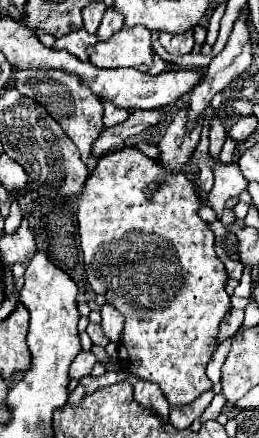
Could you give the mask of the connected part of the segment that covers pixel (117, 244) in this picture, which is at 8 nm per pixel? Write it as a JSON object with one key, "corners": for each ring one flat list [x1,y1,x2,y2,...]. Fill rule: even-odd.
{"corners":[[135,147,105,153,99,157,81,193,77,221,91,289,125,315,125,329,117,355,121,367,139,379,157,383,167,397,169,407,183,407,213,387,205,375,205,367,219,345,219,323,231,309,225,291,229,275,215,253,215,237,209,223,199,217,201,199,195,193,193,181,183,173,171,173,167,181,163,181,163,177,167,177,167,173,163,173,159,159,151,159],[151,181,163,181,163,185,147,197,145,189]]}

